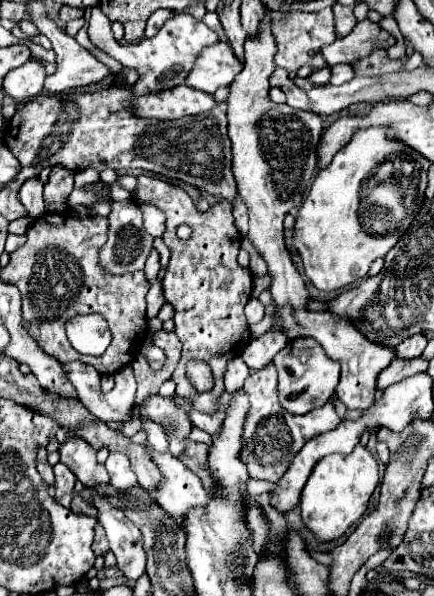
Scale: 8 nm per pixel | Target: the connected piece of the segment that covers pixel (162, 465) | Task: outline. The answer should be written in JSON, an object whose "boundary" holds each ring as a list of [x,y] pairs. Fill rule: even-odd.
{"boundary":[[[144,444],[144,448],[150,454],[150,458],[154,458],[154,464],[162,474],[162,482],[154,492],[156,504],[170,518],[174,518],[176,524],[184,526],[186,514],[192,508],[206,506],[208,502],[208,494],[200,478],[170,452],[156,452],[150,444]]]}

